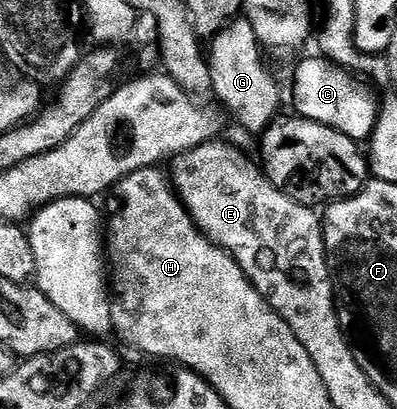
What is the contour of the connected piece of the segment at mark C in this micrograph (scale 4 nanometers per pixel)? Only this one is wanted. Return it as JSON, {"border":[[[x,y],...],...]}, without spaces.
{"border":[[[322,55],[303,60],[295,71],[293,81],[294,111],[300,118],[329,125],[356,141],[368,140],[380,112],[380,100],[364,80],[346,71]]]}

